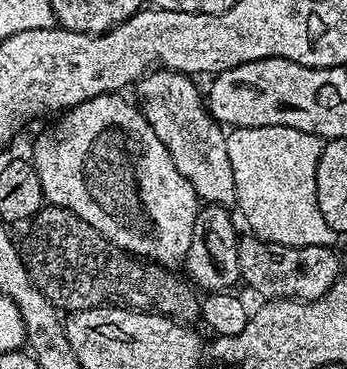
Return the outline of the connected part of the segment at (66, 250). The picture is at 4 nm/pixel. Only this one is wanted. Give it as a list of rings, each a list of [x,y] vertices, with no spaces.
[[[44,205],[30,219],[27,228],[23,242],[21,238],[23,263],[33,284],[56,310],[78,312],[104,304],[122,304],[133,310],[164,314],[184,324],[200,321],[200,295],[182,273],[175,274],[179,272],[128,254],[73,212],[60,206]]]

